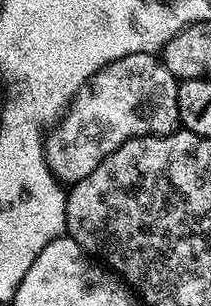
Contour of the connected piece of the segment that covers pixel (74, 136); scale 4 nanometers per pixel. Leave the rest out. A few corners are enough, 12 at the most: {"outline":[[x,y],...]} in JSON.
{"outline":[[160,56],[94,73],[48,130],[45,158],[81,181],[132,137],[179,125]]}

